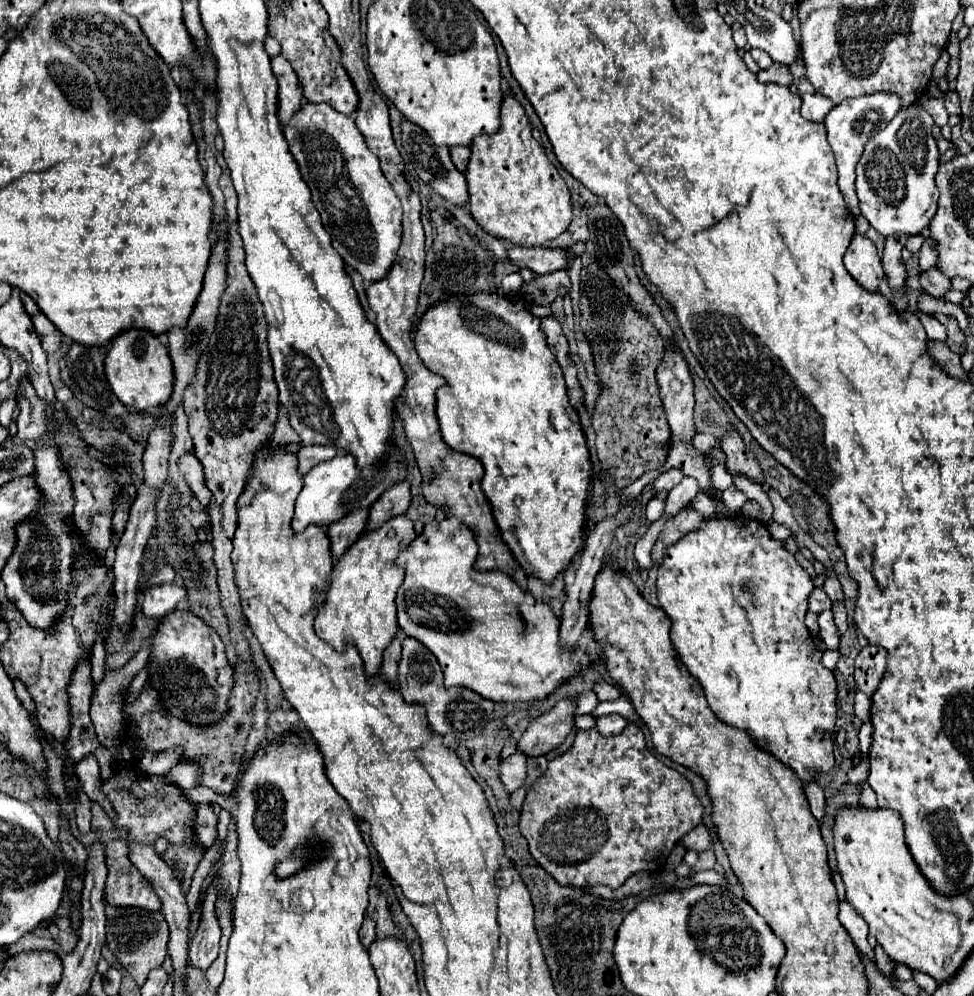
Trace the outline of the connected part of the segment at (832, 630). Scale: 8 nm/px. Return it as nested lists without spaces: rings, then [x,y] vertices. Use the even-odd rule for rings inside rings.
[[[832,611],[820,613],[818,623],[820,623],[820,637],[822,637],[822,641],[826,643],[826,647],[828,647],[828,649],[838,649],[840,645],[840,633],[838,633],[838,629],[836,629]]]

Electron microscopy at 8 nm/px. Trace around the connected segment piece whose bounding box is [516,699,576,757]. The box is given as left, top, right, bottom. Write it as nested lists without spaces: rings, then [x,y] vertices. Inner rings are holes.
[[[564,699],[556,707],[538,719],[534,719],[522,733],[516,749],[526,753],[526,757],[540,757],[564,743],[566,735],[572,731],[574,723],[574,699]]]

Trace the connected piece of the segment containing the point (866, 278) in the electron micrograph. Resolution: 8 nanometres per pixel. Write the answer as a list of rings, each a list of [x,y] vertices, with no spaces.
[[[854,235],[846,255],[844,265],[848,273],[868,291],[878,291],[878,285],[884,277],[880,257],[874,243],[866,235]]]

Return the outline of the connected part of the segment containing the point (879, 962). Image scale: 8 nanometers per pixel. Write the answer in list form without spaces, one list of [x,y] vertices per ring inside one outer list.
[[[876,945],[874,951],[876,951],[876,967],[880,969],[880,973],[886,977],[894,977],[894,963],[886,957],[884,949],[880,945]]]

